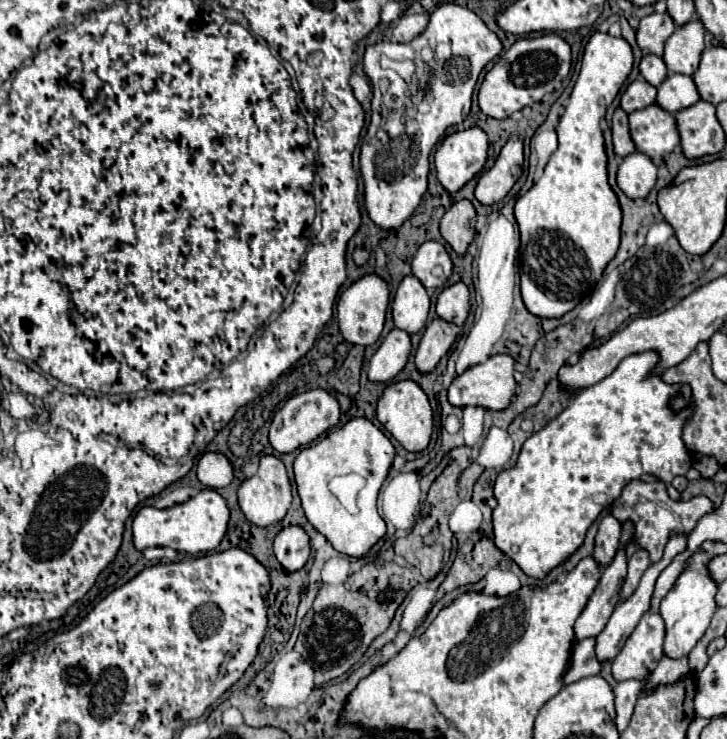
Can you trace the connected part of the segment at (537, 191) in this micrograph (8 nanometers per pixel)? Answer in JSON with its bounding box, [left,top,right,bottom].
[515,32,633,318]

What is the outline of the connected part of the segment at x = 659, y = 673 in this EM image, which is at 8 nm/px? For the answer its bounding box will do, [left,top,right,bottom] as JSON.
[645,656,689,690]

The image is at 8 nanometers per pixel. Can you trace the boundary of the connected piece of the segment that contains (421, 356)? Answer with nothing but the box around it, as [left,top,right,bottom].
[415,318,461,374]

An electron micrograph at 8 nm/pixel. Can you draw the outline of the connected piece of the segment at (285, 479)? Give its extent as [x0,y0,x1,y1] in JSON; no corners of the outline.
[237,456,291,526]

